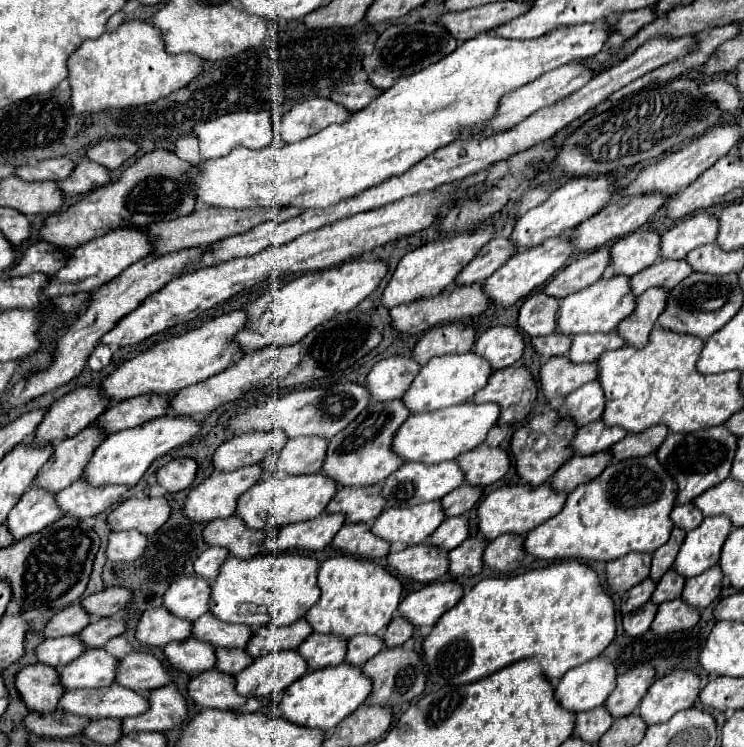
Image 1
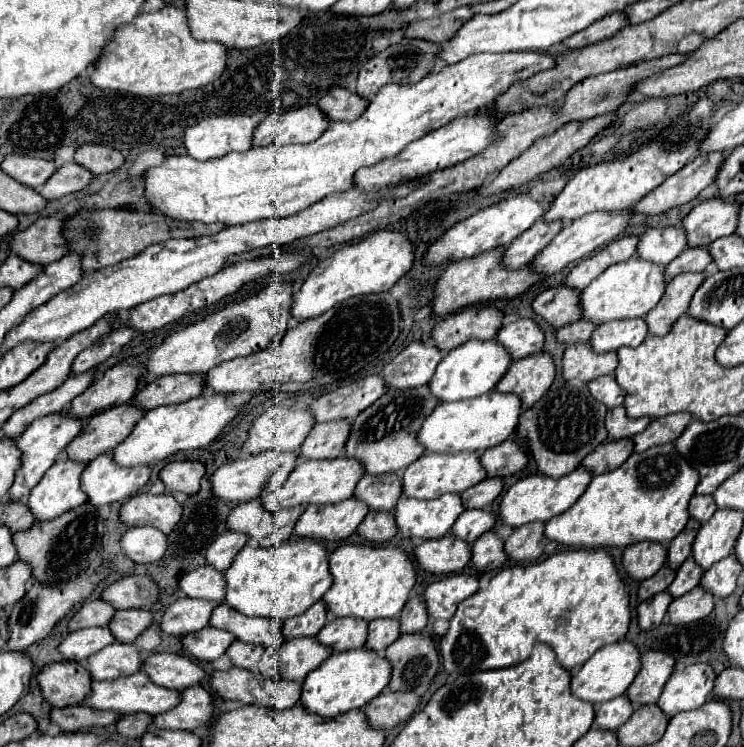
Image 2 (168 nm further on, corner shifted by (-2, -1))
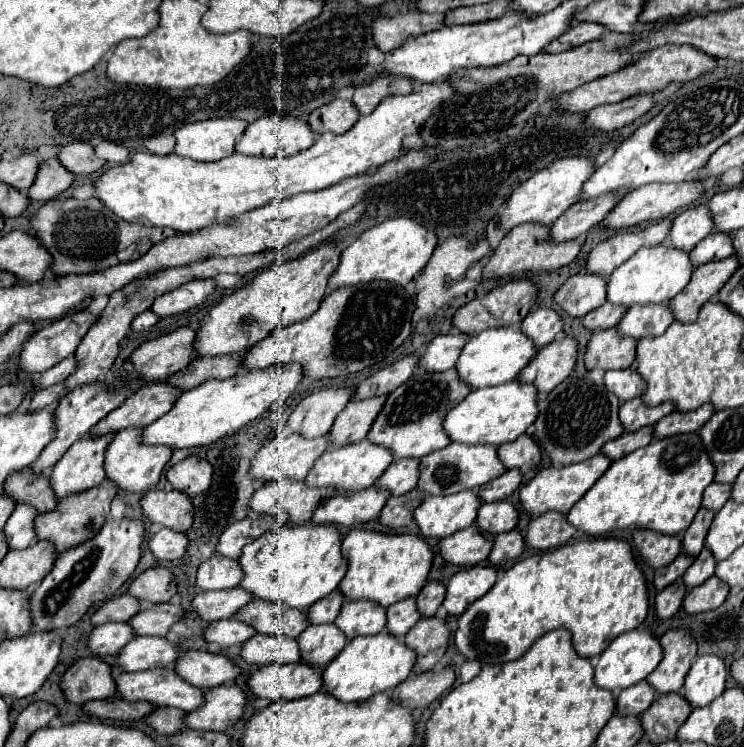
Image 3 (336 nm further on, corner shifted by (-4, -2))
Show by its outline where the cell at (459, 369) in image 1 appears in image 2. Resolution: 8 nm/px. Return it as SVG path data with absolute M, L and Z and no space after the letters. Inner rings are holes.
M468 340L462 346L450 350L436 368L436 374L430 380L430 390L440 402L456 402L466 398L482 396L500 382L508 370L512 358L504 346L498 346L494 340Z

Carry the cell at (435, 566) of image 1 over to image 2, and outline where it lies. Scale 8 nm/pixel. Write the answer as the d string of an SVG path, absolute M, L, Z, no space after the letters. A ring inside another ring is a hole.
M446 534L440 540L426 540L416 548L420 568L432 574L460 572L472 558L472 544Z

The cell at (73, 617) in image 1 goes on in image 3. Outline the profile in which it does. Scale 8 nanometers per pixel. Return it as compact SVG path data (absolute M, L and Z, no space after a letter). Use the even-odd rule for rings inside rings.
M126 593L126 595L120 595L120 597L108 599L102 607L98 607L92 613L90 621L92 621L92 625L102 625L102 623L108 623L108 621L128 621L132 615L138 613L138 609L140 609L138 599L134 599Z

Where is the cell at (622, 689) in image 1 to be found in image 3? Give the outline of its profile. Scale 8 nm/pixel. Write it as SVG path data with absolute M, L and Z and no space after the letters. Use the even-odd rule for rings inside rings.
M670 629L660 639L664 657L658 667L646 677L648 685L654 687L660 695L680 691L684 677L696 659L696 643L688 633L690 631L686 629Z

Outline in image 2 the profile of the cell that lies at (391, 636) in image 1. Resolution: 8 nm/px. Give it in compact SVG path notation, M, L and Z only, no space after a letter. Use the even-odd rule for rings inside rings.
M422 596L412 598L400 612L400 626L402 626L402 634L410 634L410 632L422 632L428 624L428 610L426 610L426 602Z

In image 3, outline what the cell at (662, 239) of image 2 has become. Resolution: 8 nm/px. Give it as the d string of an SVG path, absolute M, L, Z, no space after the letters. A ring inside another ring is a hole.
M700 205L694 209L686 209L670 223L668 239L670 245L678 251L692 251L696 243L710 233L712 233L712 219L708 207Z

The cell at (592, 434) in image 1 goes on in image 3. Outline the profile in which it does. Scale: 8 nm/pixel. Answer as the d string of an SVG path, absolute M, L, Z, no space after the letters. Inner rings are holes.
M638 397L638 399L626 401L620 407L620 423L626 433L632 433L646 425L658 423L670 411L672 411L672 407L668 407L668 403L664 403L660 407L644 407L644 403L640 403L640 397Z

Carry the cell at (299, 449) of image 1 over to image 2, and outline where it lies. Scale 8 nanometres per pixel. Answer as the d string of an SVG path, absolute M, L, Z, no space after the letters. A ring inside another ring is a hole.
M350 420L320 422L312 428L302 444L302 458L308 460L332 460L344 454L346 438L350 436Z

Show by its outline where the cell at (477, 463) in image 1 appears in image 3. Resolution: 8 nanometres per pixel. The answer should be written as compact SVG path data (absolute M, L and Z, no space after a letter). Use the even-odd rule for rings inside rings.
M520 435L520 439L512 443L504 443L498 447L498 459L506 469L530 469L540 461L540 447L530 435Z

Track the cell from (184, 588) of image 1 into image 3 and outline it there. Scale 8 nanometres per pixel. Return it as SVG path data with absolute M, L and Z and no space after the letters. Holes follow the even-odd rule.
M212 555L198 567L196 587L202 591L218 591L218 589L232 589L240 583L242 571L238 561L224 559L220 555Z

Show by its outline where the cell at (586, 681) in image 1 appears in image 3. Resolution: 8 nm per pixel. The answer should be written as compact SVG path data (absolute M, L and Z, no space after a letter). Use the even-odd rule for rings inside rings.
M632 629L630 633L618 635L602 651L602 655L596 659L596 665L594 665L594 683L600 689L618 693L618 691L626 689L626 687L632 687L632 685L644 681L646 675L656 669L656 665L660 663L660 659L662 659L662 647L660 647L658 639L652 637L644 629Z

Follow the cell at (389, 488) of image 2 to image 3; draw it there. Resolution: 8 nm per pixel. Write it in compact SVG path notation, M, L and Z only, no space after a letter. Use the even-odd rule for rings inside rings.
M398 459L398 461L392 461L390 467L378 477L374 487L380 487L390 495L398 497L416 487L416 475L418 475L418 461Z

